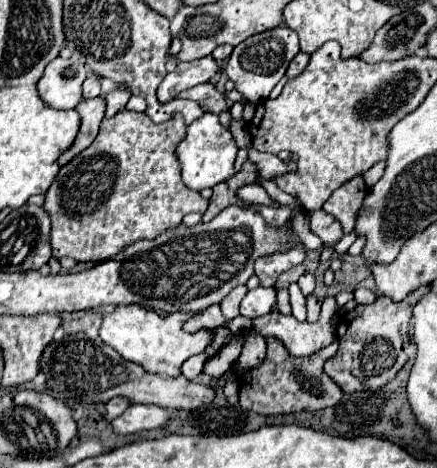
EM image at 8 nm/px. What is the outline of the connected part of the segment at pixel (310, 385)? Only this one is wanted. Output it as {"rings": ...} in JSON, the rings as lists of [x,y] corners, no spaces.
{"rings":[[[266,339],[268,353],[260,367],[244,373],[240,379],[240,407],[244,411],[254,411],[260,415],[282,415],[282,413],[300,413],[300,411],[320,411],[326,407],[334,407],[342,399],[340,387],[324,373],[324,363],[336,355],[338,341],[316,351],[310,357],[294,359],[284,349],[278,339]]]}

